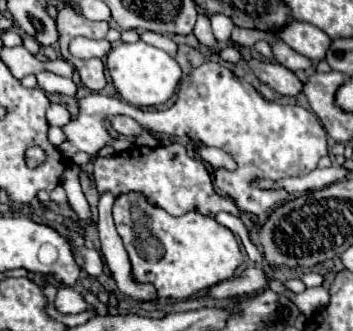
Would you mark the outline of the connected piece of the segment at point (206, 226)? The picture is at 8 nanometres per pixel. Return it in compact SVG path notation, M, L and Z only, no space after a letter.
M126 193L116 197L112 215L130 257L134 281L154 285L158 299L190 299L230 279L242 263L234 233L198 211L174 217L148 203L142 193Z

